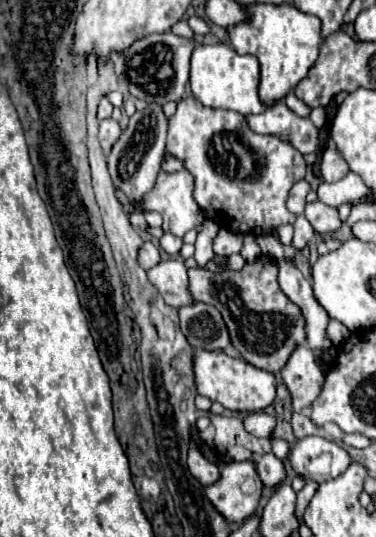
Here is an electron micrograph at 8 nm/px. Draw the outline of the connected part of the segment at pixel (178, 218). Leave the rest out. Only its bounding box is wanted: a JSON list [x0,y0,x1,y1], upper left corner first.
[140,171,204,237]

